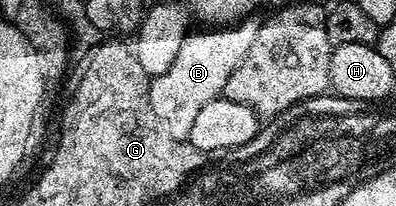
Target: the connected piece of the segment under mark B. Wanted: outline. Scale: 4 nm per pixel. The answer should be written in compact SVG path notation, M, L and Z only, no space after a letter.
M255 18L240 20L234 26L219 26L215 32L199 32L188 35L184 40L173 66L160 76L154 77L149 86L149 102L153 106L153 114L169 130L169 134L186 138L189 130L193 130L193 122L197 119L209 102L220 99L225 82L229 82L229 74L241 66L241 58L249 54L249 46L253 46L253 38L257 38L260 21Z

